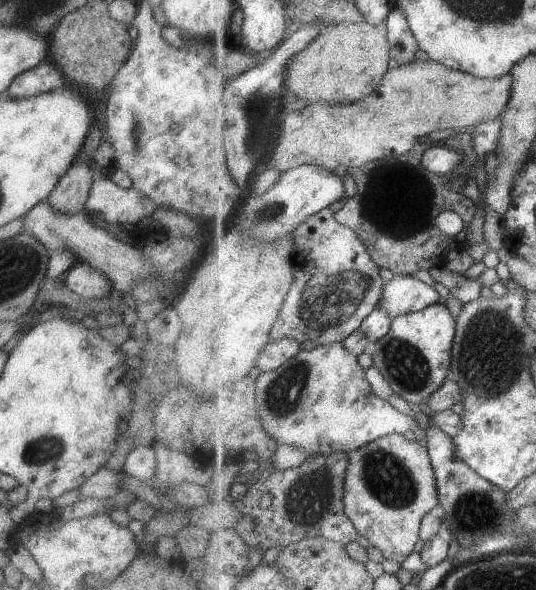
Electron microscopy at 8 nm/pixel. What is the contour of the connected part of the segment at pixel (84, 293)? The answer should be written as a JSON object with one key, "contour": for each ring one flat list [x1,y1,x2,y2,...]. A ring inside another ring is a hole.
{"contour":[[78,260,63,278,64,285,82,300,99,300,113,293,111,281,99,269,89,266,86,262]]}

